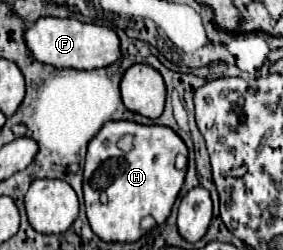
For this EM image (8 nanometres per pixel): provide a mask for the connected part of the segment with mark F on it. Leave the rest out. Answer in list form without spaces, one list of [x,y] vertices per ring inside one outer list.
[[[41,17],[29,29],[25,29],[25,45],[39,63],[69,69],[99,69],[119,59],[119,37],[113,29],[103,25],[89,25],[77,19]]]

